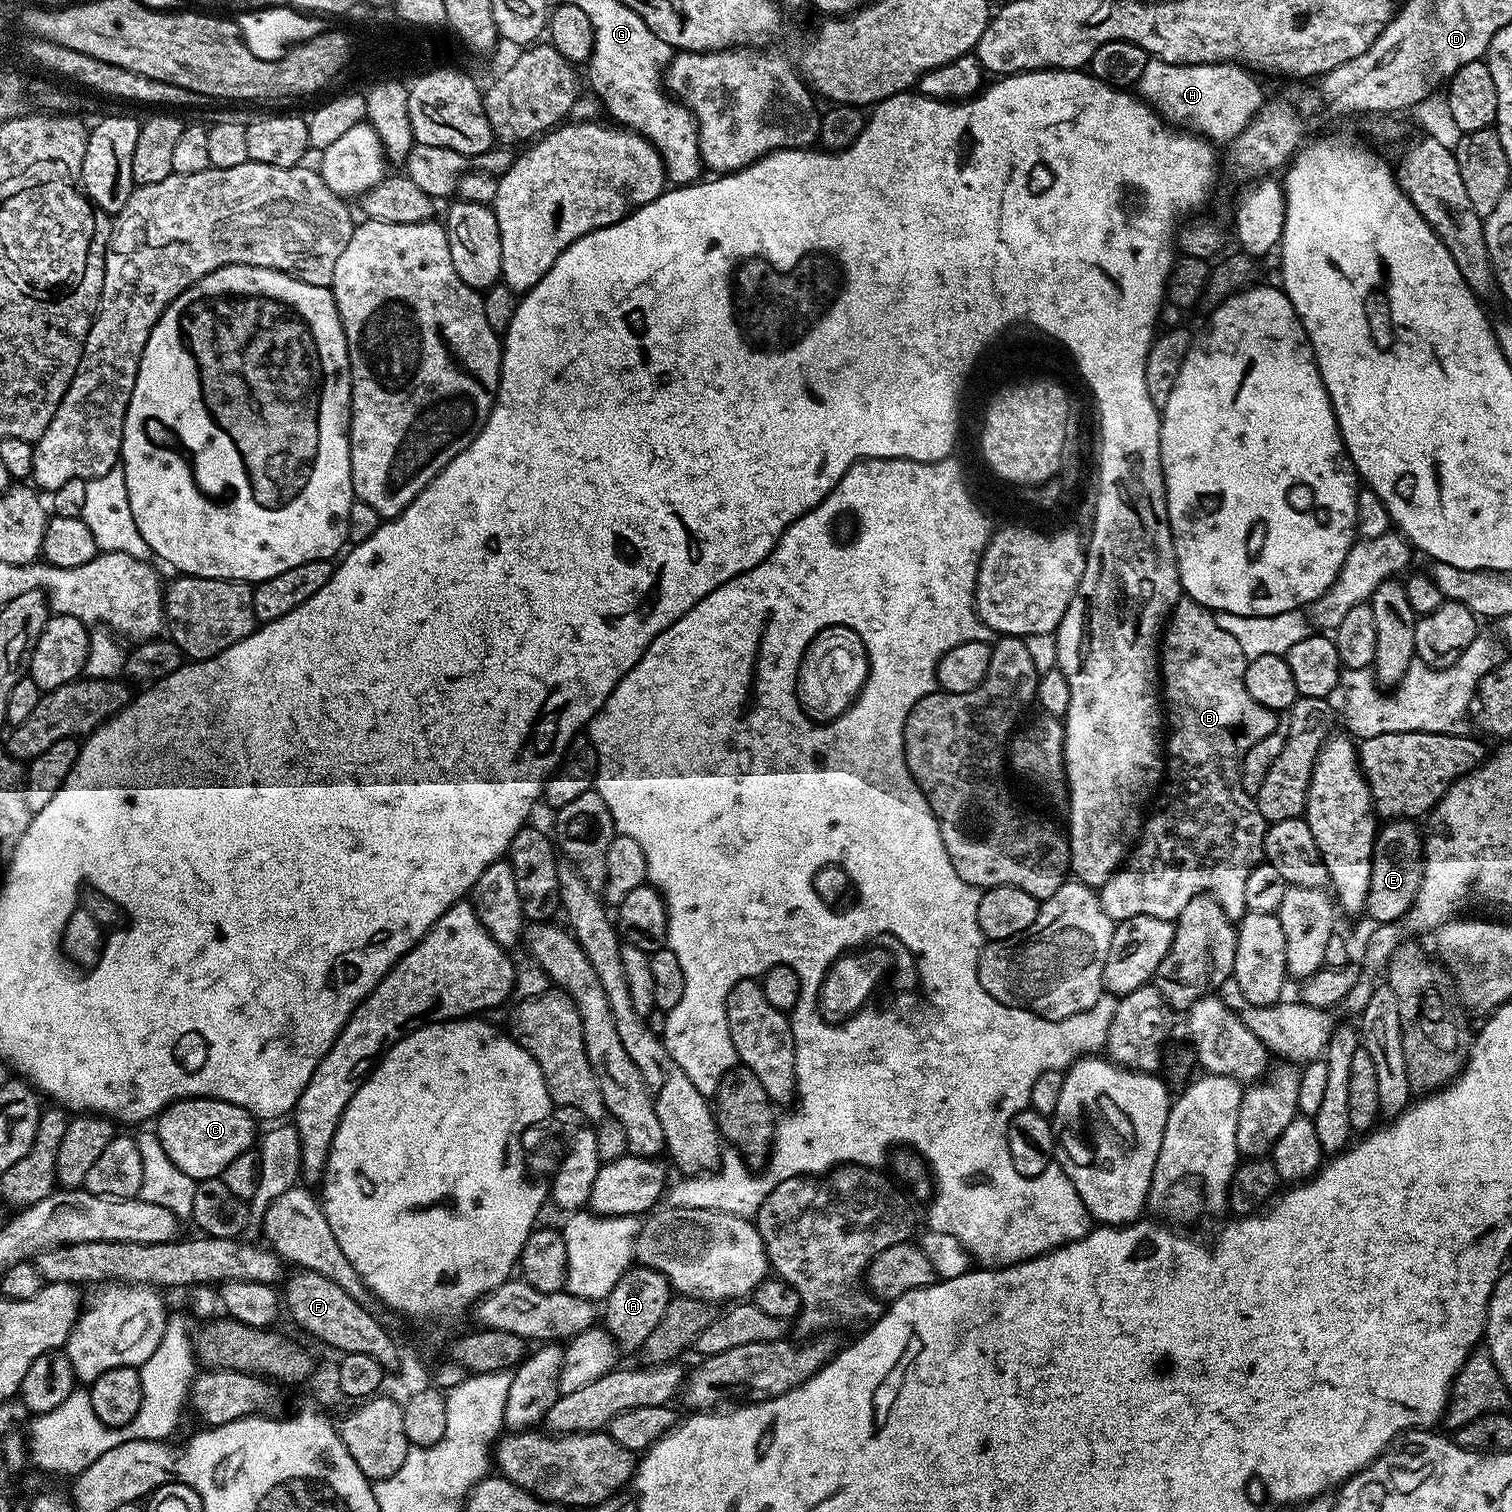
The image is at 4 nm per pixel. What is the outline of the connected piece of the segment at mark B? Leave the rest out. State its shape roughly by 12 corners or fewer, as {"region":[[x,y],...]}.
{"region":[[1176,601],[1162,632],[1165,808],[1098,889],[1114,922],[1214,897],[1265,859],[1240,761],[1278,723],[1238,638]]}

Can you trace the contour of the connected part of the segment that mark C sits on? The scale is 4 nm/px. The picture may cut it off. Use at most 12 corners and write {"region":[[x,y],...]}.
{"region":[[175,1100],[154,1120],[174,1166],[197,1182],[257,1143],[242,1106]]}

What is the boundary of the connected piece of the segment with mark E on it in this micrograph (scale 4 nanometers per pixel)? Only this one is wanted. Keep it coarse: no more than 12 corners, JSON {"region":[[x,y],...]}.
{"region":[[1392,818],[1372,847],[1364,912],[1403,921],[1424,872],[1422,832]]}

